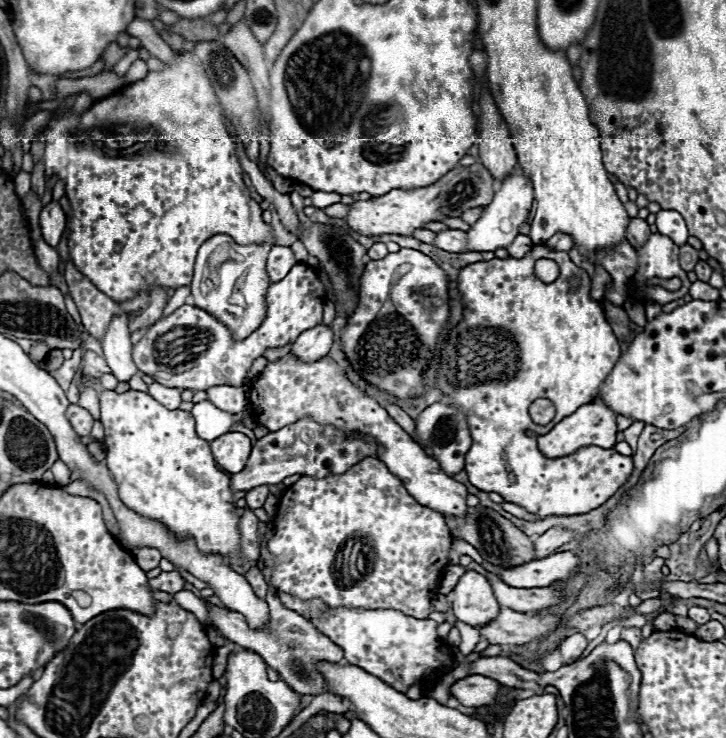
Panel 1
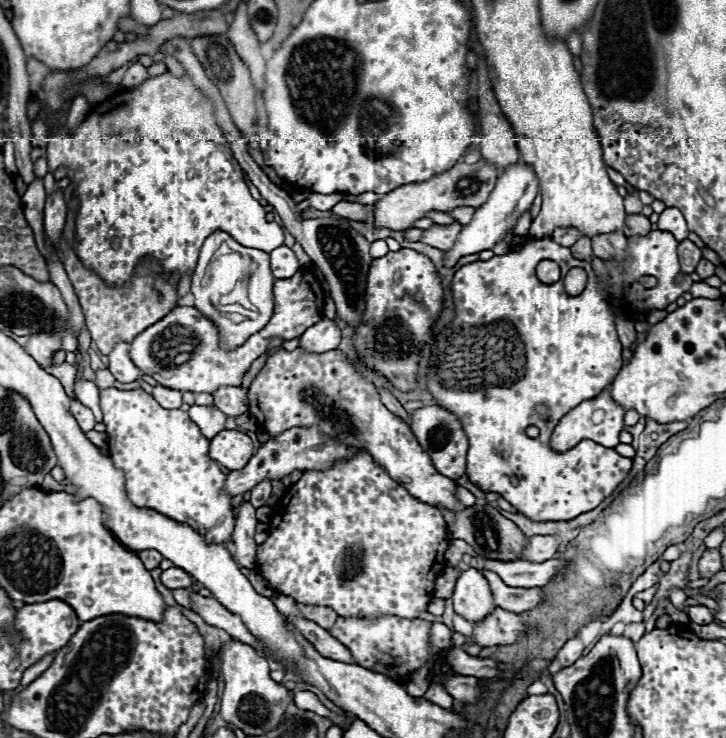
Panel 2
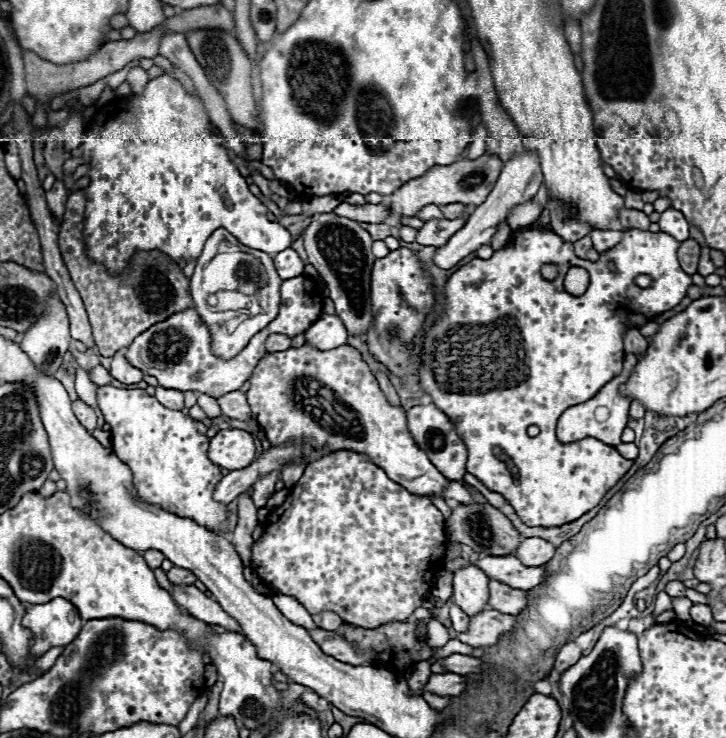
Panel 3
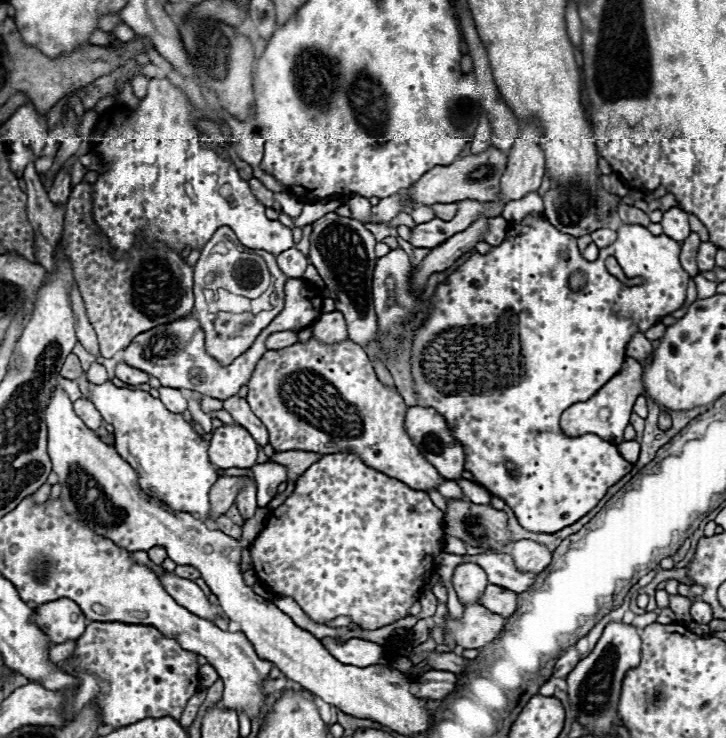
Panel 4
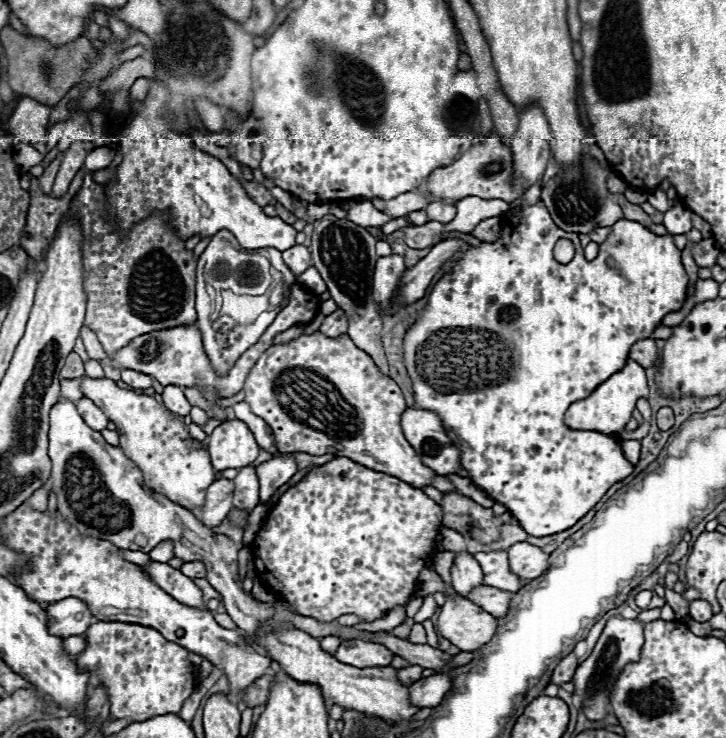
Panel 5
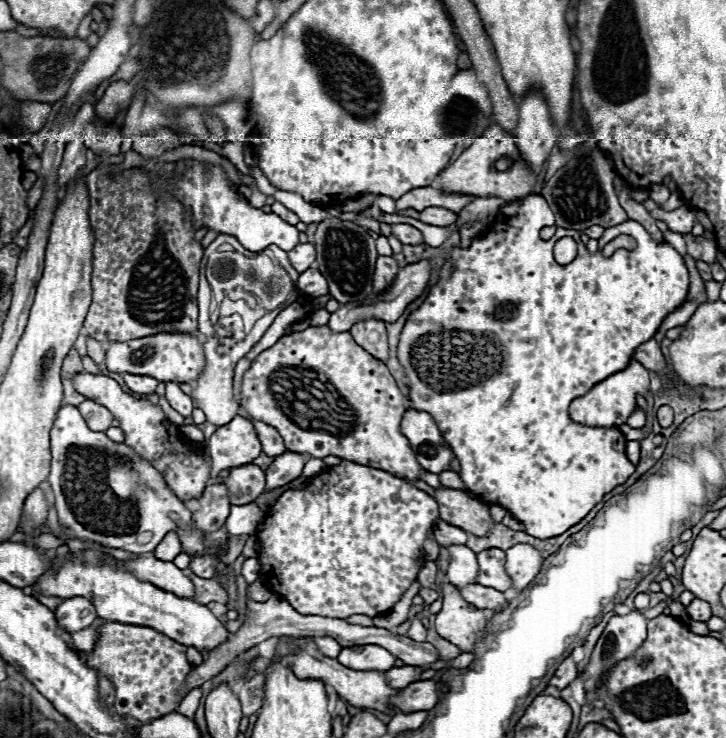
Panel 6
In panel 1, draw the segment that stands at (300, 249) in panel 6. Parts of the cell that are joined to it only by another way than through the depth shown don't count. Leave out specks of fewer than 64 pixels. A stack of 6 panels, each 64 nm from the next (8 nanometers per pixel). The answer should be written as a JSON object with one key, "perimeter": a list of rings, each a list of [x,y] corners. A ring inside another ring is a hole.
{"perimeter":[[[272,246],[270,256],[268,256],[268,264],[266,264],[270,282],[282,280],[296,264],[298,264],[298,260],[294,258],[294,252],[288,246]]]}

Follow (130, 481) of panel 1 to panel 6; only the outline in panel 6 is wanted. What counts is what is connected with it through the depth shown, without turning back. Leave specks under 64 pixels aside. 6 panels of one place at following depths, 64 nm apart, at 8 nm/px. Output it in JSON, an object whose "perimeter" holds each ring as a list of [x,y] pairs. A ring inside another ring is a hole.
{"perimeter":[[[78,372],[70,378],[74,382],[76,392],[84,394],[86,398],[106,406],[118,420],[120,420],[120,428],[126,434],[126,444],[132,446],[144,460],[148,460],[156,470],[162,472],[164,480],[168,482],[168,486],[176,492],[176,496],[180,500],[192,500],[192,498],[200,498],[208,480],[210,480],[210,466],[202,460],[202,456],[198,454],[196,448],[192,448],[182,434],[178,432],[178,426],[168,422],[168,418],[164,416],[162,408],[150,404],[146,398],[134,398],[126,392],[122,392],[122,388],[118,386],[116,380],[102,376],[102,374],[90,374],[90,372]]]}

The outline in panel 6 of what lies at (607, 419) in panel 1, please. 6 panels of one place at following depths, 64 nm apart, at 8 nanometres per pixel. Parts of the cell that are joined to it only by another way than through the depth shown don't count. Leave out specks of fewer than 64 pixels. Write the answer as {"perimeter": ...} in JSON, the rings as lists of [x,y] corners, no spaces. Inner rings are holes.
{"perimeter":[[[632,360],[628,364],[628,368],[604,378],[600,384],[594,384],[584,396],[576,398],[570,404],[570,418],[574,422],[580,424],[588,424],[588,426],[604,426],[604,428],[618,428],[622,424],[626,424],[628,416],[636,410],[636,394],[644,394],[646,396],[648,390],[648,370]]]}

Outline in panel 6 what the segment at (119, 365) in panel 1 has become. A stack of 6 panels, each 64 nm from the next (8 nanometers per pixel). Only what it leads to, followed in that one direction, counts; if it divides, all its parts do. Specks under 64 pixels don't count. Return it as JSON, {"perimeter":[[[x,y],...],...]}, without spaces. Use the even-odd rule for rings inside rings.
{"perimeter":[[[124,374],[124,380],[126,380],[126,386],[140,394],[140,396],[148,396],[156,390],[158,386],[158,380],[156,378],[150,378],[150,376],[138,376],[138,374]]]}

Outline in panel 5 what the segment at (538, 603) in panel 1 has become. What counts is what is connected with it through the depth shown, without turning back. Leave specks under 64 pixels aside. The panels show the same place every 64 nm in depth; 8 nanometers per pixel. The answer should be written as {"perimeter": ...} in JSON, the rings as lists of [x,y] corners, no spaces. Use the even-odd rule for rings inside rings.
{"perimeter":[[[486,585],[474,588],[466,598],[482,606],[484,610],[492,610],[490,614],[496,618],[508,612],[511,602],[508,592]]]}

